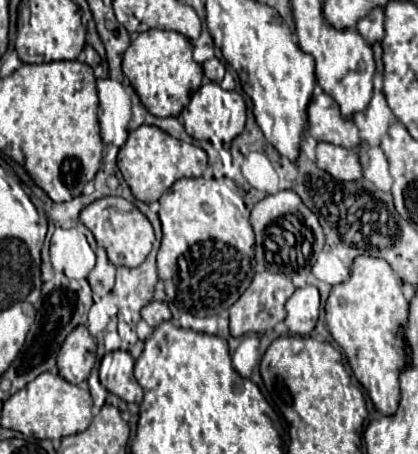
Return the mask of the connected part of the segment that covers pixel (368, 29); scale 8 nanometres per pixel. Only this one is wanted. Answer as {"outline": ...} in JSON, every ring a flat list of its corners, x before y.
{"outline":[[377,6,365,18,361,18,357,22,357,30,365,38,365,42,373,44,373,42,383,40,383,34,385,34,383,24,385,24,385,10,383,10,383,6]]}

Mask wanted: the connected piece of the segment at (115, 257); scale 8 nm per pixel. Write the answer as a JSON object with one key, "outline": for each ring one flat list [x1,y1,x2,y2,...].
{"outline":[[119,196,99,198,81,210,79,220,93,232,97,244,101,244,107,250,107,256,115,266,129,266,129,268,139,266,151,252,155,240,153,226,145,218,145,214,141,214,131,202,125,202,125,198]]}

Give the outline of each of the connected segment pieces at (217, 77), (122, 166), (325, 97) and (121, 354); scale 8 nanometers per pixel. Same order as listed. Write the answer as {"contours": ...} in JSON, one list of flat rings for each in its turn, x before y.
{"contours":[[[213,58,213,60,207,60,203,64,203,72,205,72,205,78,207,80,219,84,223,80,223,76,225,76,225,66,217,58]],[[139,126,137,130,129,132,129,140,121,146,117,156,117,166,129,184,133,196,141,202,155,202,161,194,173,186,179,178,193,178,201,176,207,168,207,154,203,148,195,144,181,142,157,126]],[[319,92,313,96,307,108,307,118,309,118,309,134,317,142,329,142,343,148,361,146,357,124,351,118,341,116,337,102,329,94]],[[116,350,106,354,100,363,99,379,111,394,121,400,141,404,143,388,133,376,133,358,128,351]]]}

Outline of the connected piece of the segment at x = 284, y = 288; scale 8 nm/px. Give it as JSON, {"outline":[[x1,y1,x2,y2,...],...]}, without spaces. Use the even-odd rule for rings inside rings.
{"outline":[[259,272,255,274,251,286,241,294,241,298,229,308,229,320,231,320,231,336,239,338,243,334,263,334,271,328,275,328,275,324,285,320,285,302,287,298,295,292,293,282,283,276,283,274,275,274,275,272]]}

